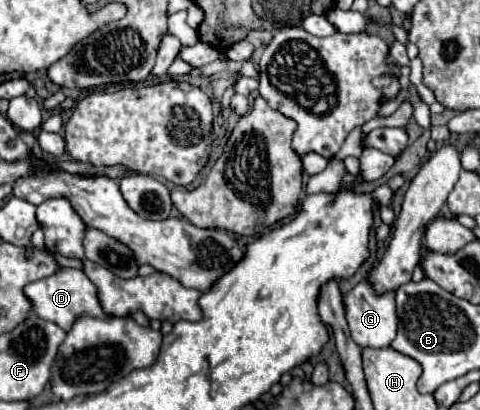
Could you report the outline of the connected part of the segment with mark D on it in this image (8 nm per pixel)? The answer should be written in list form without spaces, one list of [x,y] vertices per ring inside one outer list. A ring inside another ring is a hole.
[[[62,268],[56,274],[42,278],[34,284],[28,284],[24,288],[26,296],[32,302],[32,310],[38,318],[42,320],[50,320],[54,324],[58,324],[60,328],[64,328],[66,332],[74,326],[78,316],[94,316],[94,318],[112,318],[110,314],[106,314],[102,310],[100,298],[98,298],[98,288],[90,282],[90,278],[86,278],[86,274],[82,274],[82,270],[74,270],[74,268]]]

